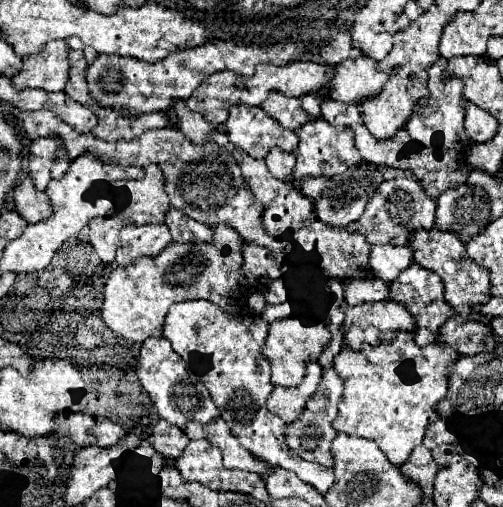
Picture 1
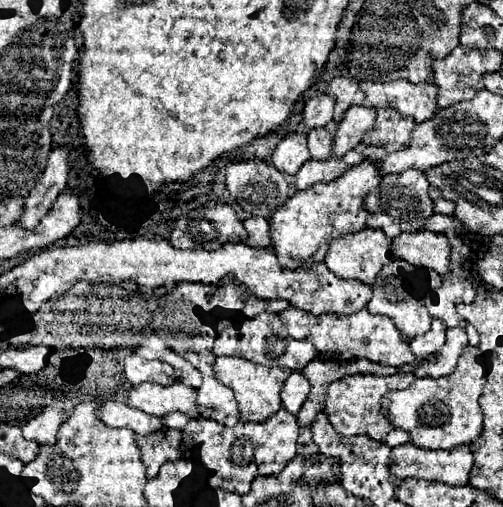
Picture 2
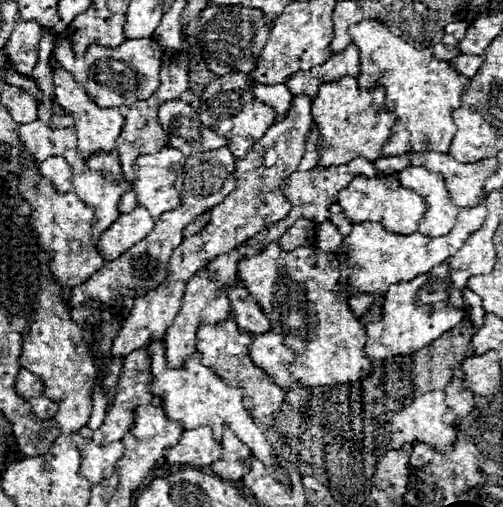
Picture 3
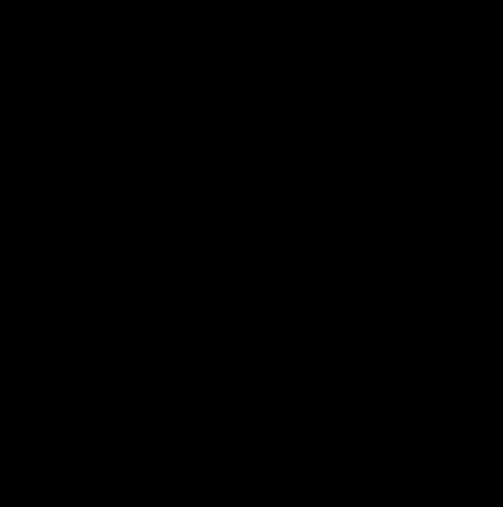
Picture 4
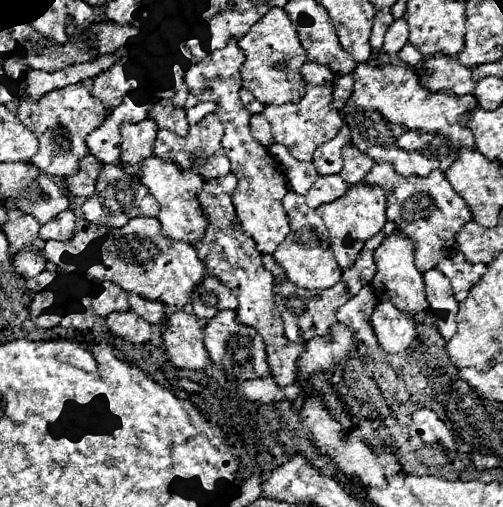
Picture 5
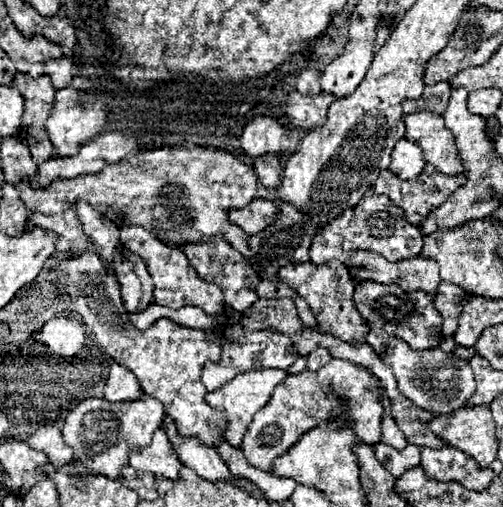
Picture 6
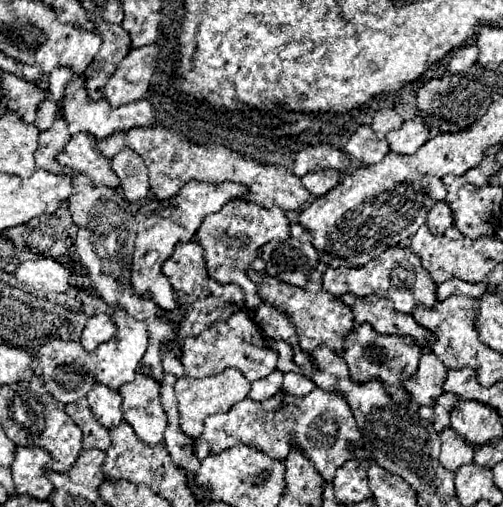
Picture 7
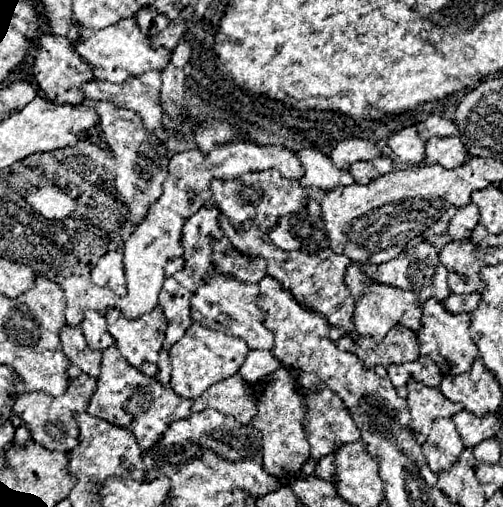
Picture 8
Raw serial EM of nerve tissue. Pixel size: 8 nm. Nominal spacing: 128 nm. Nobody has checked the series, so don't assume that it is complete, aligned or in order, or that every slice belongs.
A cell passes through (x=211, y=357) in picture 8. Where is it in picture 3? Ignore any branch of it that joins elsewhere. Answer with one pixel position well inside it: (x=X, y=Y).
(x=441, y=214)

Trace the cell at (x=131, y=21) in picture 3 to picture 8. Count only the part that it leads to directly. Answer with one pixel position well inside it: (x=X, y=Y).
(x=497, y=214)

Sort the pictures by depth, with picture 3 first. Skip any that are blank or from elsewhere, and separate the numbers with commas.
3, 1, 6, 7, 8, 5, 2

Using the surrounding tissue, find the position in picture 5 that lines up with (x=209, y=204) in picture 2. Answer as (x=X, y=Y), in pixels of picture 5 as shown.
(x=221, y=367)

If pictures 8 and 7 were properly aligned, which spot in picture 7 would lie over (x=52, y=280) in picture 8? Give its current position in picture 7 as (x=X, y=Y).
(x=38, y=354)

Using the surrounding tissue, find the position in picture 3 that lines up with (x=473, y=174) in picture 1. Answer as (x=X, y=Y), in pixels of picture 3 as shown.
(x=187, y=36)

